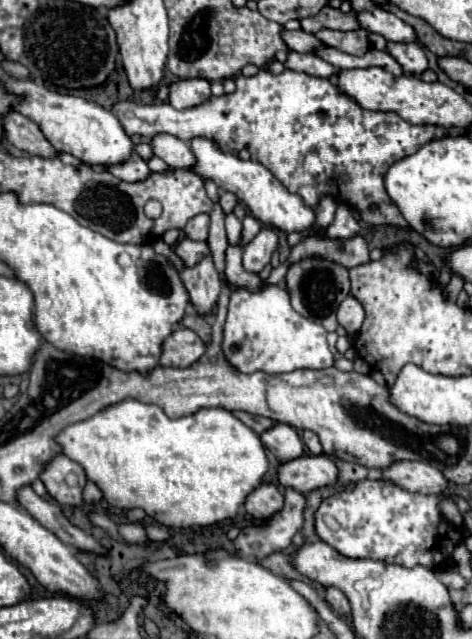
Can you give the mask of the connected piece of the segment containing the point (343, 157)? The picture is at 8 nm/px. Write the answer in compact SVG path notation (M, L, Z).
M266 68L250 78L238 76L234 94L224 94L220 98L212 96L208 102L194 108L176 110L168 102L152 106L120 102L116 104L114 114L118 116L128 136L140 134L146 138L154 138L158 134L172 134L186 142L194 136L210 136L210 140L218 140L218 146L224 152L248 148L250 156L256 162L266 166L290 192L300 194L308 206L316 206L320 198L330 196L336 202L344 202L350 208L358 210L362 222L374 226L396 226L402 230L410 230L410 224L398 212L398 206L390 200L384 188L384 176L390 164L418 152L418 148L422 144L428 144L430 140L448 136L448 130L442 126L412 126L394 112L364 110L350 96L342 94L332 80L308 76L294 70L284 70L276 76Z

